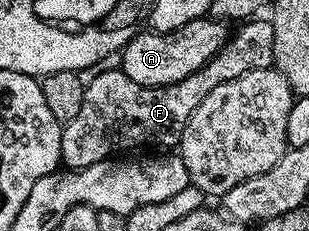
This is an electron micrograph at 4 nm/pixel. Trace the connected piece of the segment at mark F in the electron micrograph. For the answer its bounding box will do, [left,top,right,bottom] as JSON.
[61,17,275,169]

